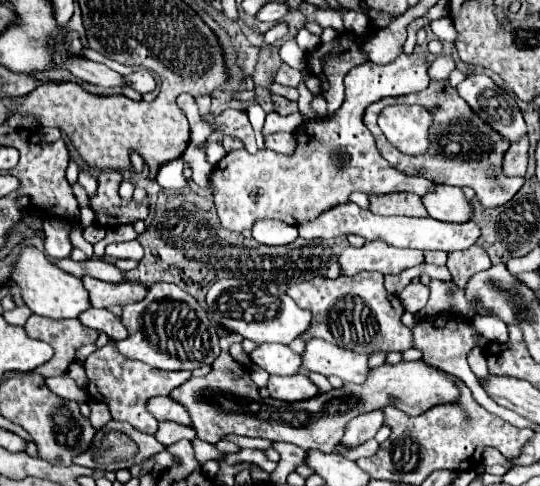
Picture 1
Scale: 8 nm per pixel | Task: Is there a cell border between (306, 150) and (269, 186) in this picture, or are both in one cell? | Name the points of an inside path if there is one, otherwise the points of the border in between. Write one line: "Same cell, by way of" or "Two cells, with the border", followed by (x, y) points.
Same cell, by way of (287, 176)

